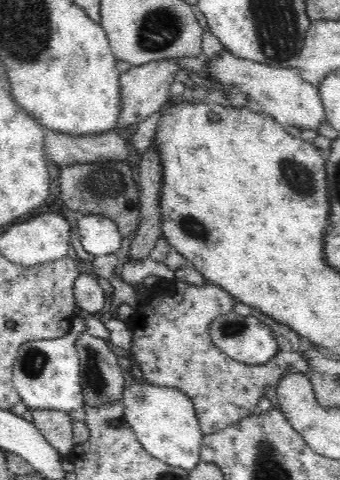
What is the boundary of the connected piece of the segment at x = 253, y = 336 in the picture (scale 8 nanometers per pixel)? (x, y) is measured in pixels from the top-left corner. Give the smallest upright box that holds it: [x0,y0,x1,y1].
[208,311,279,365]

